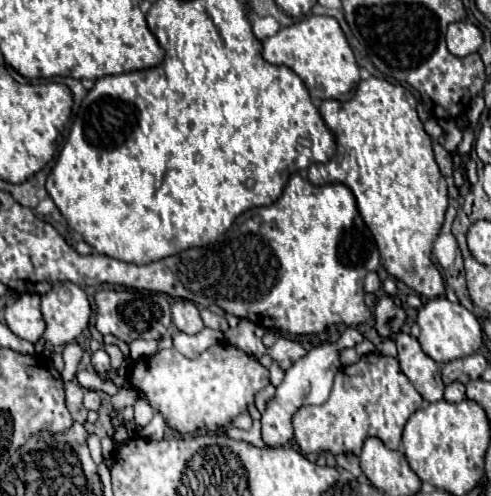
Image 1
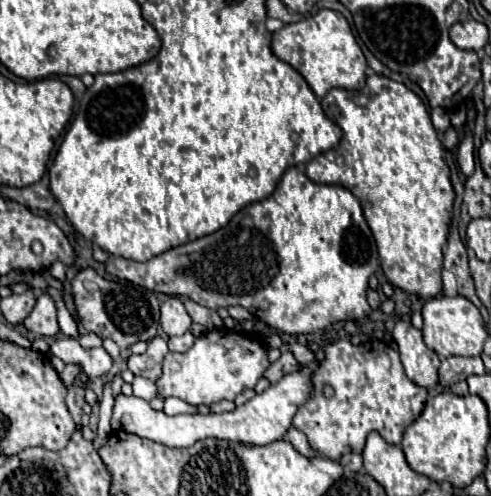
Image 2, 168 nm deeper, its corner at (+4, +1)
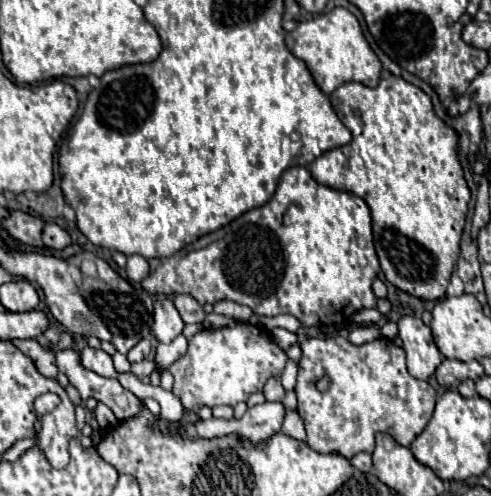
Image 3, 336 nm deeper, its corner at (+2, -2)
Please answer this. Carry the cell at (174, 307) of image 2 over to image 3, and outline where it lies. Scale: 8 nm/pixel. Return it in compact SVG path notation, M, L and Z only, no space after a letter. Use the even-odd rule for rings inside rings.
M159 298L155 302L155 312L153 312L153 334L159 342L171 342L175 336L179 336L183 330L183 320L173 306L171 298Z

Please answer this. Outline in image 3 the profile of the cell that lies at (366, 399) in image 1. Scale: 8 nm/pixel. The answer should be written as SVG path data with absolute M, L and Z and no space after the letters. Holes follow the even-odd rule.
M335 336L335 338L307 338L301 342L303 356L299 360L299 376L297 376L297 412L305 422L307 430L307 444L317 452L337 452L345 458L353 458L357 452L373 452L375 448L375 434L387 432L391 434L401 446L409 446L427 426L433 408L437 392L435 388L425 382L417 380L407 372L405 366L405 350L393 344L387 338L377 338L373 342L367 342L365 346L353 346L349 340ZM319 378L329 378L329 388L325 392L317 390L315 382Z

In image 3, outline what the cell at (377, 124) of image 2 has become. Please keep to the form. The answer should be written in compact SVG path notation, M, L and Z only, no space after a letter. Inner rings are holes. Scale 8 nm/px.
M387 76L379 82L377 88L369 88L369 86L359 84L359 82L347 82L331 94L331 104L333 104L339 120L351 130L353 140L351 140L351 144L327 150L319 158L315 158L315 162L311 164L313 178L323 186L331 186L335 190L347 190L347 192L351 192L351 194L355 194L355 196L359 196L367 202L367 206L371 208L373 238L375 238L375 250L377 250L377 256L379 256L379 262L381 262L381 270L385 272L385 278L395 288L399 288L399 290L403 290L411 296L417 296L421 300L441 300L441 298L445 298L445 292L447 292L447 286L449 286L449 280L451 280L451 272L453 272L455 262L461 254L461 244L459 242L461 242L461 234L463 234L463 226L465 226L465 218L467 218L467 210L469 210L469 198L471 198L469 186L463 178L463 168L461 168L461 162L459 162L459 154L457 154L457 140L459 140L457 132L451 126L447 126L441 118L437 118L431 98L421 88L405 82L401 76ZM355 108L361 110L361 118L353 116Z

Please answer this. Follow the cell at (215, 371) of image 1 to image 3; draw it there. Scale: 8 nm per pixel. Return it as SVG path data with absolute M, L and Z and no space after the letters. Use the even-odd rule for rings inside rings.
M237 322L233 326L201 330L189 340L187 354L169 368L175 378L173 394L185 410L197 410L201 406L213 408L217 404L235 406L237 402L245 402L253 392L261 392L271 376L281 376L285 362L285 350L259 326Z

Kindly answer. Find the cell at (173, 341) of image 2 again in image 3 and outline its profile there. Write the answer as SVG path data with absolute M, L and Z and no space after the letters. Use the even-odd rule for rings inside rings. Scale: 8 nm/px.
M179 334L173 342L169 344L159 344L157 350L155 350L155 372L150 375L150 383L159 385L159 380L161 380L161 372L167 370L177 358L181 358L183 354L187 352L187 340L183 334Z

